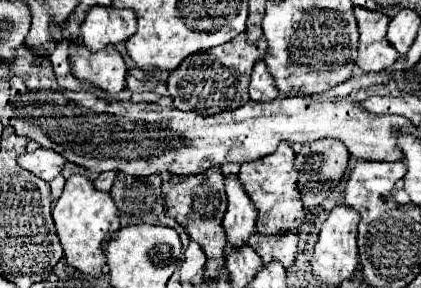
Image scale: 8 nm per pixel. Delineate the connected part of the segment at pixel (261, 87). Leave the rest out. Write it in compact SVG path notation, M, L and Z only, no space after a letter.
M263 61L255 63L255 69L251 73L251 85L249 85L251 101L267 103L267 101L273 101L277 95L279 95L279 91L275 89L275 85L271 81L271 75L267 73L265 63Z

